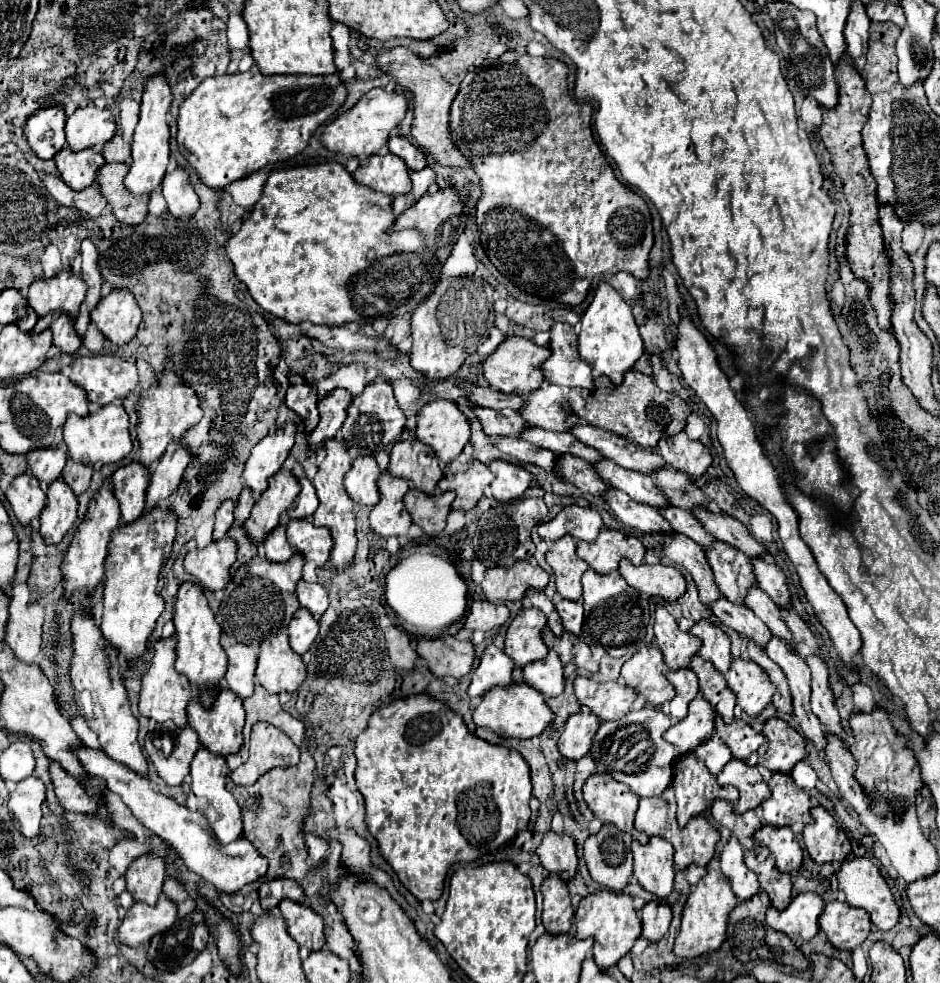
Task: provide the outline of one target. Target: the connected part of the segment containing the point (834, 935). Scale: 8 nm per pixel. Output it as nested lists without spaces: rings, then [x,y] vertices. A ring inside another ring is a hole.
[[[834,900],[826,904],[818,918],[818,926],[834,948],[852,952],[866,940],[870,932],[870,918],[866,910],[852,908],[846,902]]]

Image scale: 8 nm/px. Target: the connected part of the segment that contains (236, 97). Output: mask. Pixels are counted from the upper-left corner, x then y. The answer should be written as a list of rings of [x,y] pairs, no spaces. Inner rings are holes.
[[[254,64],[248,72],[242,72],[242,74],[224,74],[224,76],[214,76],[214,78],[206,78],[180,106],[180,114],[178,114],[178,144],[182,150],[186,150],[188,154],[188,162],[196,168],[196,172],[202,176],[202,182],[206,182],[206,186],[210,188],[226,188],[230,182],[238,180],[238,178],[244,178],[248,174],[252,174],[254,170],[260,170],[264,168],[266,164],[270,164],[270,160],[274,162],[280,162],[280,160],[288,160],[296,154],[300,154],[308,142],[310,142],[310,136],[316,132],[316,128],[326,122],[334,112],[338,112],[344,102],[346,102],[346,96],[348,96],[348,88],[346,88],[346,82],[340,78],[340,72],[336,74],[326,74],[326,76],[298,76],[298,78],[290,78],[290,76],[266,76],[258,70],[258,66]]]

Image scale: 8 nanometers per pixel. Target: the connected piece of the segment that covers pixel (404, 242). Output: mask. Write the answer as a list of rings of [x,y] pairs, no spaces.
[[[326,162],[326,164],[312,164],[312,166],[296,166],[296,168],[284,168],[284,170],[274,170],[266,184],[264,184],[264,194],[258,200],[258,204],[252,208],[250,218],[242,222],[242,228],[238,234],[234,234],[226,242],[226,254],[234,264],[236,276],[242,278],[242,282],[248,286],[252,298],[270,314],[290,322],[290,324],[300,324],[300,322],[312,322],[312,324],[326,324],[326,326],[342,326],[348,322],[374,322],[376,318],[394,318],[402,316],[406,312],[412,312],[416,306],[420,306],[436,288],[438,278],[442,274],[442,264],[436,254],[432,254],[426,244],[424,236],[418,230],[408,230],[406,234],[400,232],[390,232],[394,224],[394,212],[392,212],[392,198],[374,192],[362,184],[358,184],[342,164],[338,162]]]

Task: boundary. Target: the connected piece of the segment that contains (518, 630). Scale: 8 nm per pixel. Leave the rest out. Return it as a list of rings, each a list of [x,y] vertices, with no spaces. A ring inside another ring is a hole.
[[[522,608],[512,620],[506,632],[506,654],[516,666],[524,666],[532,660],[542,660],[548,654],[542,642],[542,628],[546,626],[546,616],[538,608]]]

